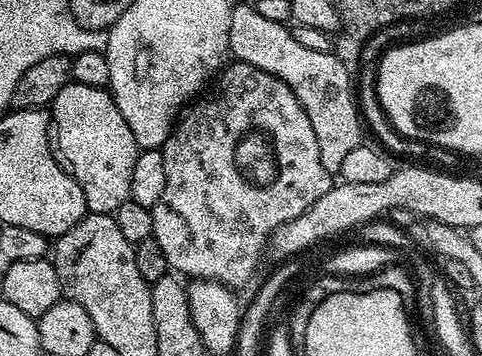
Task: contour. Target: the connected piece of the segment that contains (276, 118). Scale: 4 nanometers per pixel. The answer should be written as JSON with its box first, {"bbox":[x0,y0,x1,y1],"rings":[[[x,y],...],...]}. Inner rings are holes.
{"bbox":[150,61,332,290],"rings":[[[235,61],[218,74],[214,85],[215,90],[200,105],[192,104],[182,114],[181,120],[171,130],[171,137],[164,143],[162,151],[165,159],[165,192],[162,193],[161,199],[157,199],[157,203],[150,211],[153,215],[155,242],[161,247],[161,251],[165,251],[167,264],[176,274],[187,279],[216,281],[229,289],[238,290],[239,285],[250,283],[263,253],[265,257],[271,232],[297,219],[297,215],[309,211],[309,207],[313,207],[313,203],[317,203],[317,199],[321,199],[321,195],[325,195],[325,191],[331,189],[332,182],[321,163],[321,151],[317,151],[317,135],[313,135],[313,123],[309,123],[309,115],[305,107],[297,99],[297,95],[293,95],[289,86],[281,79],[277,79],[277,75],[269,75],[269,71],[261,71],[244,61]]]}

